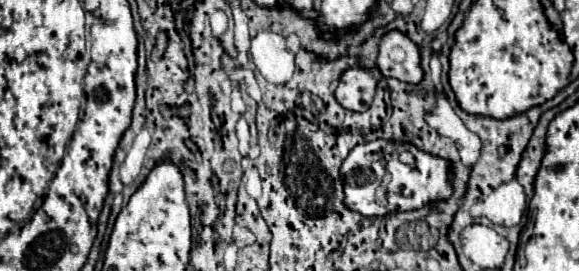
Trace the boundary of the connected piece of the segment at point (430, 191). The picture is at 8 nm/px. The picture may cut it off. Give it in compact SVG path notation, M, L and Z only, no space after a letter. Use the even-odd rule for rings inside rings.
M376 139L370 143L356 145L348 157L342 161L340 179L344 183L344 205L364 217L382 217L394 211L418 209L436 199L448 199L452 193L448 181L450 163L446 159L424 153L408 143L396 143L386 139ZM402 151L414 155L414 163L406 165L398 159Z

